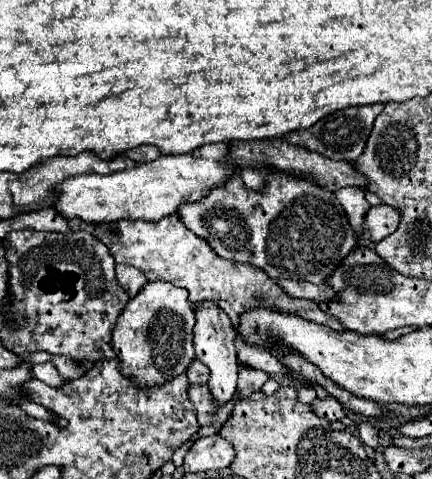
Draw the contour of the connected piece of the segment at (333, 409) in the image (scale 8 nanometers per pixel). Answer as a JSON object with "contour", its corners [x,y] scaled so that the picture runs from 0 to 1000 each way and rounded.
{"contour":[[[729,831],[725,843],[720,843],[720,856],[725,864],[734,864],[738,873],[752,873],[762,881],[775,881],[775,877],[789,877],[799,868],[799,856],[794,848],[775,835],[775,831]]]}

